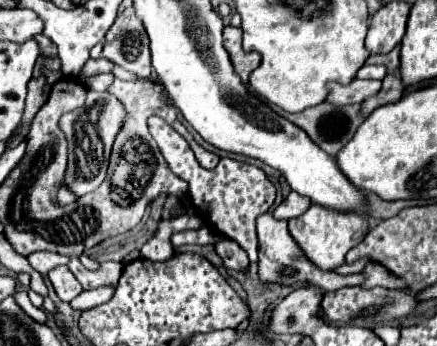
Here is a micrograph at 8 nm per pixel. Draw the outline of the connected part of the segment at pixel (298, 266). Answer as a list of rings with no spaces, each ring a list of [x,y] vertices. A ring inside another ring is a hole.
[[[264,213],[256,219],[256,229],[258,229],[258,277],[262,283],[276,283],[276,285],[292,285],[296,287],[298,283],[304,285],[316,285],[322,291],[334,291],[340,287],[360,286],[364,277],[360,274],[347,276],[338,273],[328,273],[316,269],[300,251],[300,247],[294,243],[292,235],[288,233],[288,223],[278,221],[272,217],[272,213]]]

